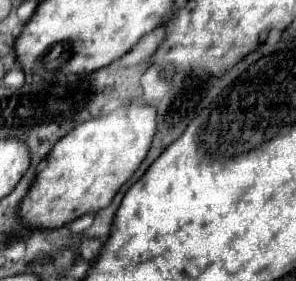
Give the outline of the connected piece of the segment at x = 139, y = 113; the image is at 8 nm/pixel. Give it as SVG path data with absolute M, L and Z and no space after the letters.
M124 104L106 116L92 118L76 126L72 132L68 132L68 136L64 136L64 140L54 144L52 152L48 154L44 170L36 174L36 184L32 184L28 196L24 196L24 204L20 204L20 216L24 216L28 224L36 224L36 228L60 228L80 216L94 214L106 208L112 202L114 194L120 190L120 186L136 172L140 162L146 158L154 132L156 110L152 106L136 104Z

